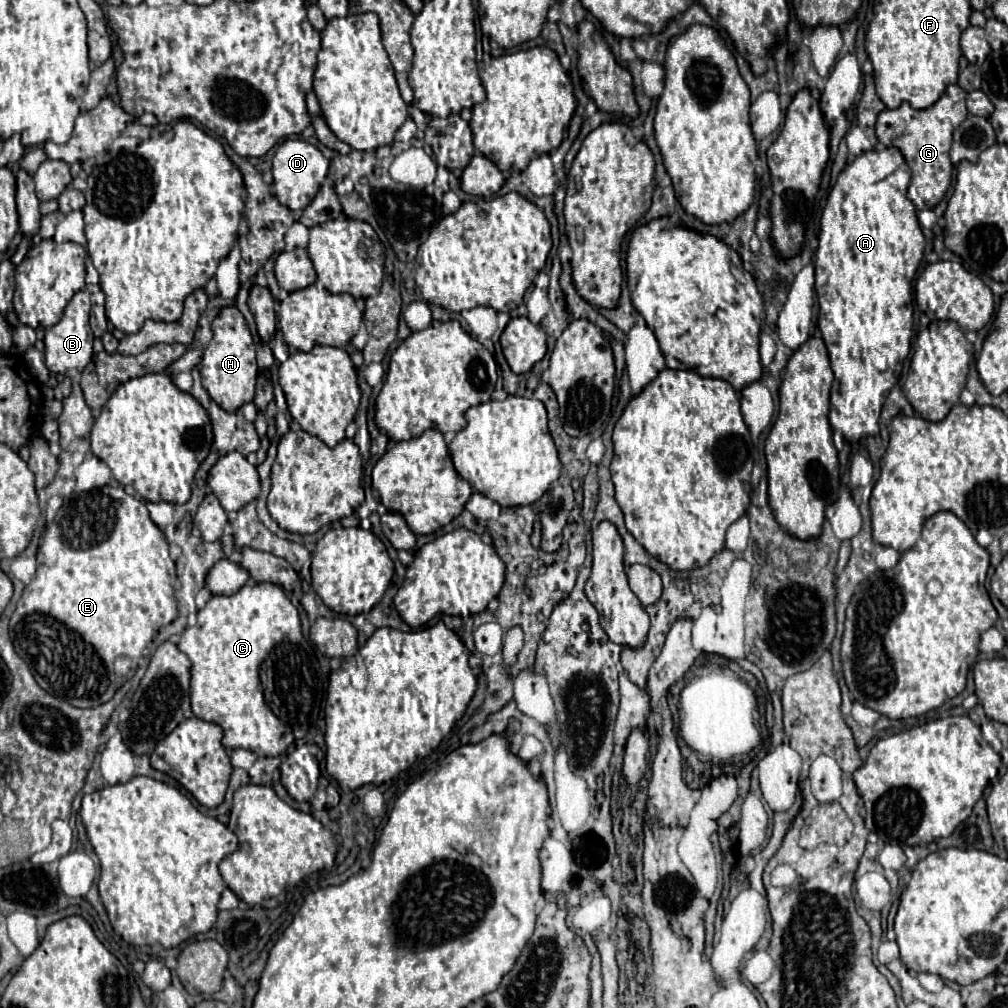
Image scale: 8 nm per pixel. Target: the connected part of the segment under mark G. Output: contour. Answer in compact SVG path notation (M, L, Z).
M951 84L931 108L915 110L907 102L903 102L895 110L883 110L877 118L875 130L879 142L883 142L885 146L897 146L903 152L907 166L911 168L911 186L907 196L917 206L917 210L935 208L943 200L951 184L953 164L949 160L949 150L955 128L967 118L965 98L967 92L961 86Z

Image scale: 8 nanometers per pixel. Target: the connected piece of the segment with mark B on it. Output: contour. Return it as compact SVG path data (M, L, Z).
M81 290L69 300L69 304L63 312L63 318L45 332L43 342L45 342L45 362L47 362L49 372L75 378L91 362L91 358L93 358L93 332L89 328L89 312L91 312L89 292Z

